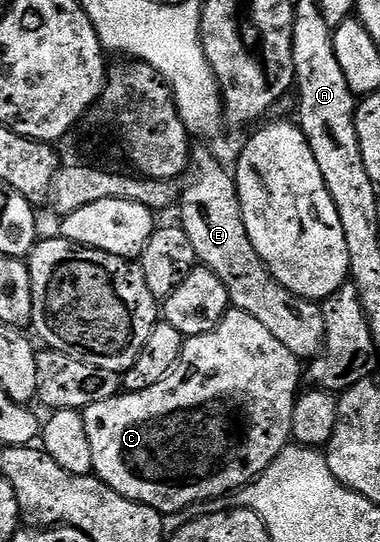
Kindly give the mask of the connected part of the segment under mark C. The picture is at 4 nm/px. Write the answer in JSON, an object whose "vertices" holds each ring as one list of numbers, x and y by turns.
{"vertices":[[229,307,228,313,213,328,185,339,178,362,156,384,151,384,141,392,121,391,117,395,94,402,89,408,83,409,86,438,90,438,90,454,94,454,92,472,118,494,131,500,139,500,142,504,150,504,157,510,164,510,169,506,176,510,187,509,191,506,190,504,196,504,207,496,224,496,235,488,243,489,251,485,252,481,260,473,265,472,276,461,276,457,289,447,292,440,294,406,302,388,300,380,302,384,301,357,295,356,254,314,244,312,241,308]]}

